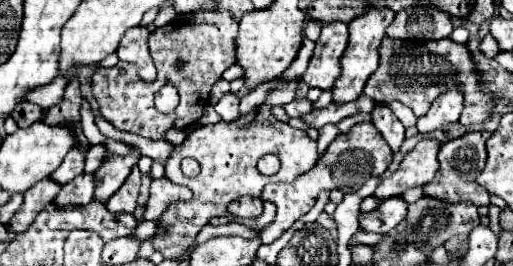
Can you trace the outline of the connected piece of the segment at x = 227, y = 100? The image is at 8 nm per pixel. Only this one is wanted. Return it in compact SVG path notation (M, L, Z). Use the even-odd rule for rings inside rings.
M226 93L216 105L214 105L214 109L216 109L216 113L224 119L224 121L234 121L234 119L238 119L238 115L240 115L240 111L238 111L238 97L234 95L234 93Z

